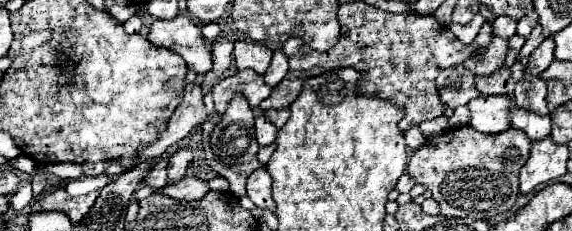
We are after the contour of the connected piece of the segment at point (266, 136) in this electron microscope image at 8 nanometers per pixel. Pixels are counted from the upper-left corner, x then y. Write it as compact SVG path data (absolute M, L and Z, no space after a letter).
M259 116L255 120L255 136L257 136L259 146L273 144L275 142L275 136L277 136L277 128L265 116Z

